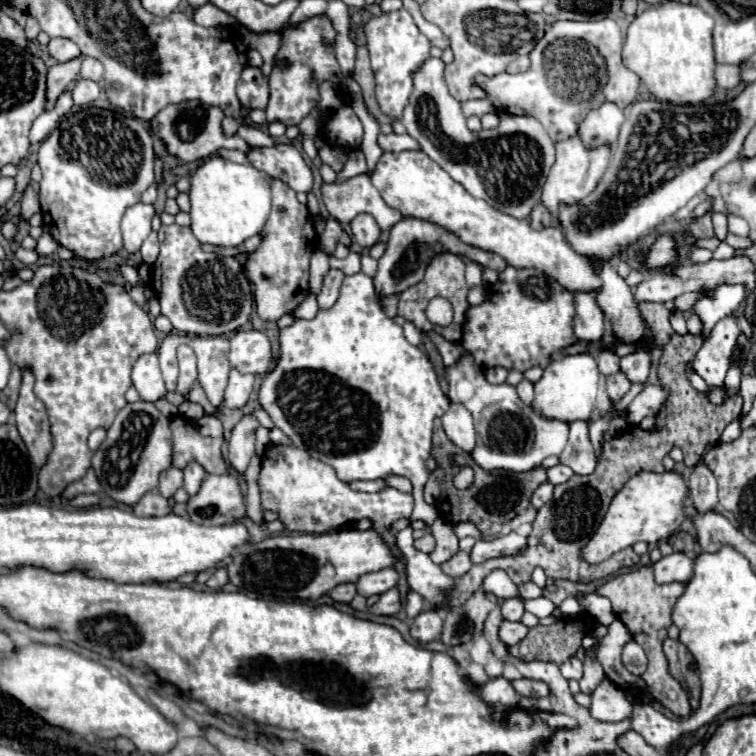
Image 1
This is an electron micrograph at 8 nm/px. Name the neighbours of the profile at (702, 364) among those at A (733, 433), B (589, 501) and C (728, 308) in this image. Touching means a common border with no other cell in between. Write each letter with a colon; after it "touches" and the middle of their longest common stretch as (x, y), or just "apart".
A: apart
B: touches (695, 354)
C: touches (718, 322)

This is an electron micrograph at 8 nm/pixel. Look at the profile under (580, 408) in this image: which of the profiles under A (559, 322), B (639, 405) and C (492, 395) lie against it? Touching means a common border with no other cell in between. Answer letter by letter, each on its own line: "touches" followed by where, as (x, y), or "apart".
A: touches (552, 359)
B: apart
C: touches (548, 418)

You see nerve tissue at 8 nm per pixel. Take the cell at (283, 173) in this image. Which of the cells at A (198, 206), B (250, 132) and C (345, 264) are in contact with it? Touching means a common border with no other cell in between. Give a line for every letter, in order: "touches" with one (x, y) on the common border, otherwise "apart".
A: touches (259, 170)
B: touches (264, 146)
C: apart

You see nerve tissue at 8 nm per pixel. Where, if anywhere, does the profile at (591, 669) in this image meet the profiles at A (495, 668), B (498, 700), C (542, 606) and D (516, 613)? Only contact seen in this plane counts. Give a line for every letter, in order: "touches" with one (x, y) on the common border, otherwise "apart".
A: apart
B: apart
C: apart
D: apart

